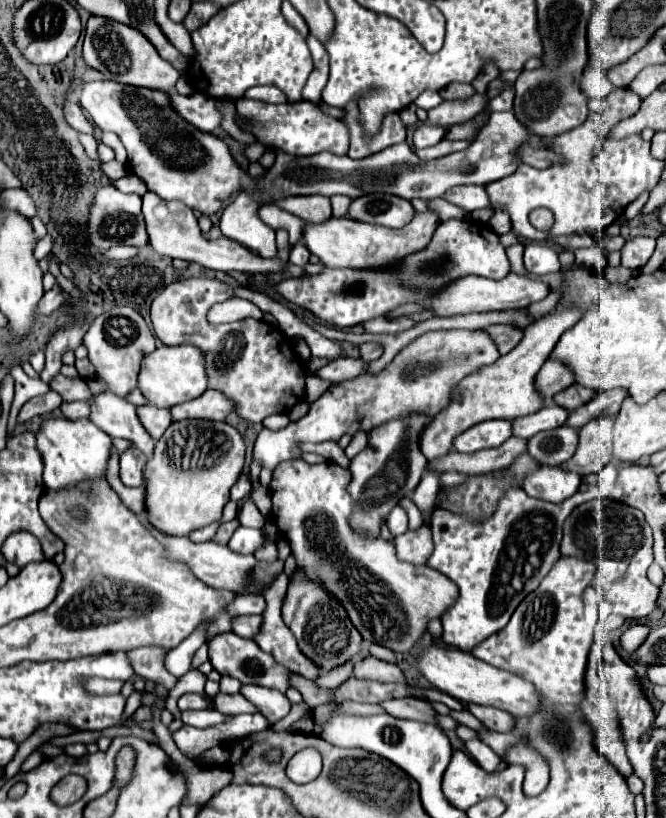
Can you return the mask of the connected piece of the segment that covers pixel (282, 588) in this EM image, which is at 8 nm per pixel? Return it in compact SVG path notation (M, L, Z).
M282 573L278 575L278 581L270 589L266 589L264 597L266 609L262 613L262 625L260 631L254 635L254 641L262 651L270 653L274 661L284 665L288 671L298 673L306 679L314 679L320 675L318 669L314 669L314 665L310 665L310 661L302 657L294 641L294 635L282 621L282 605L286 591L288 591L288 577Z

